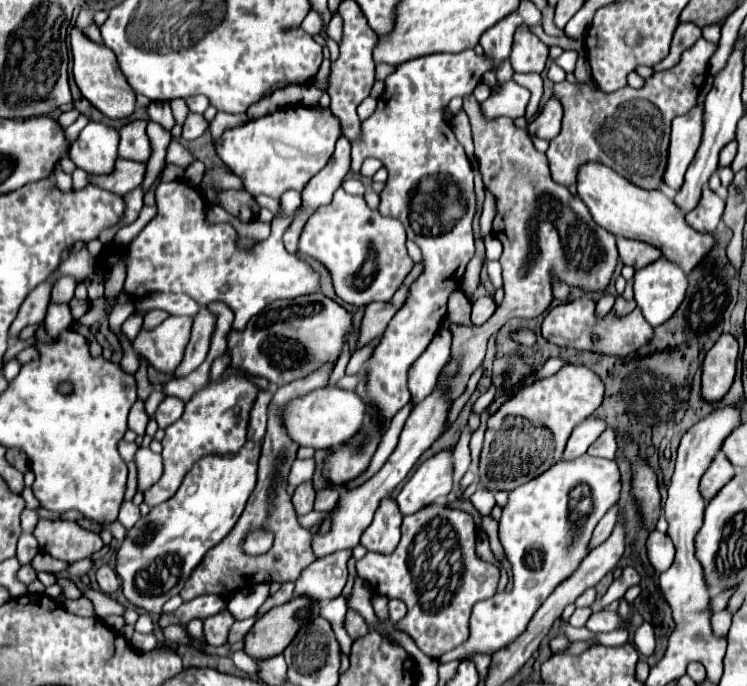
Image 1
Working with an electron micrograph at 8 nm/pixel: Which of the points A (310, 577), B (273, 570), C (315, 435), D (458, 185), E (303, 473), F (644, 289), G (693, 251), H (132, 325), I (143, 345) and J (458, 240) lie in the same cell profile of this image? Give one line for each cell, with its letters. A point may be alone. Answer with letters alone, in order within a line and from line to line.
A
B
C
D J
E
F
G
H
I

